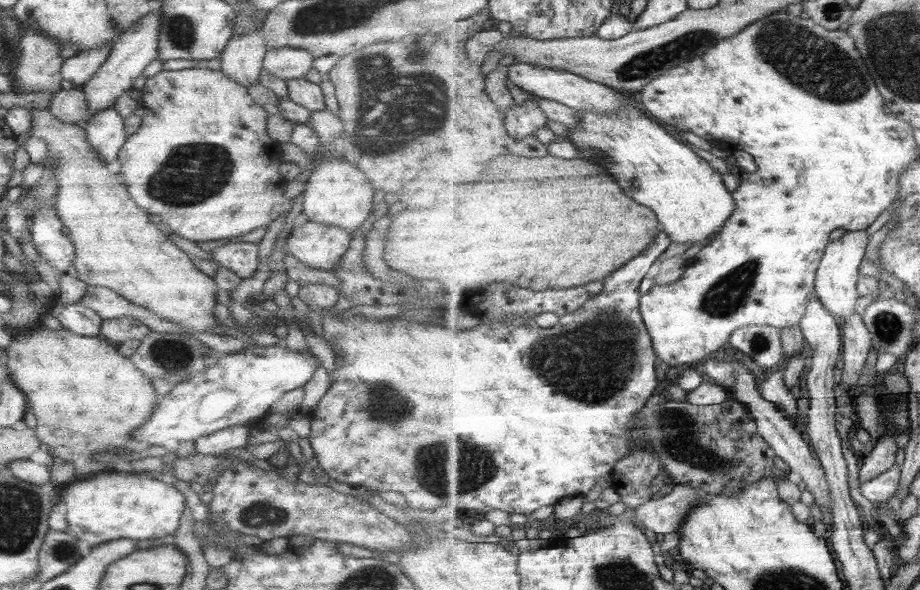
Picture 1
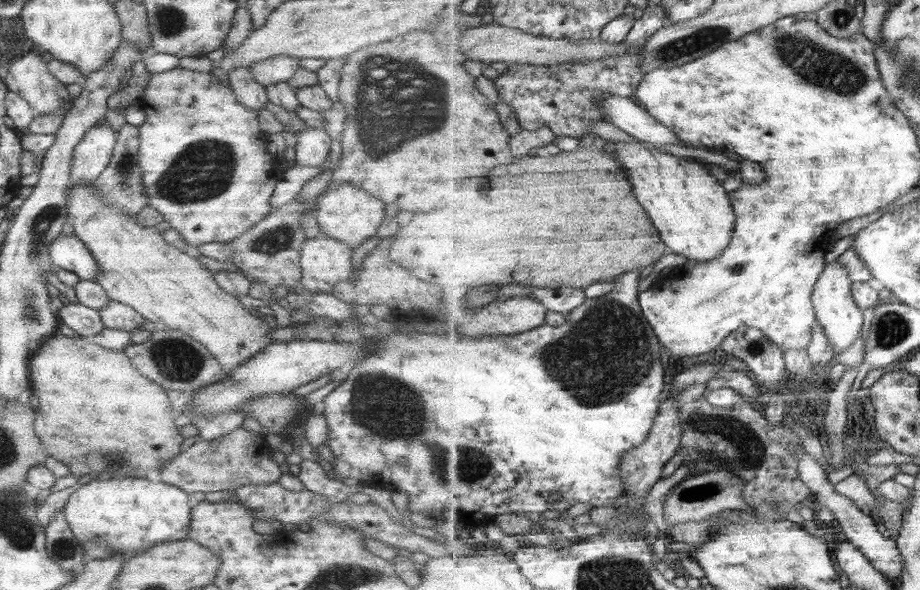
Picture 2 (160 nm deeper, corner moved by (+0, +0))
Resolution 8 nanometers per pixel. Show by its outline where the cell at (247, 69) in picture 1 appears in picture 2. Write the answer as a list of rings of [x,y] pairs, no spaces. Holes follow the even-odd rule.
[[[240,66],[228,72],[229,87],[237,102],[247,110],[259,110],[268,101],[266,90],[251,77],[249,66]]]

